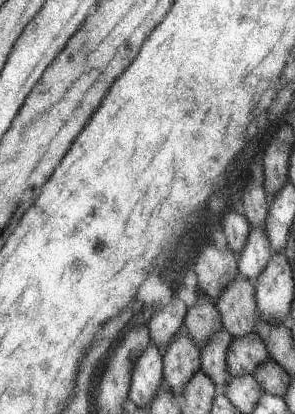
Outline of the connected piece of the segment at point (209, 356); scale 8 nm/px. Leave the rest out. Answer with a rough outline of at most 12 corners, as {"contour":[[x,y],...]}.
{"contour":[[223,328],[201,346],[200,371],[219,389],[230,382],[233,338]]}

